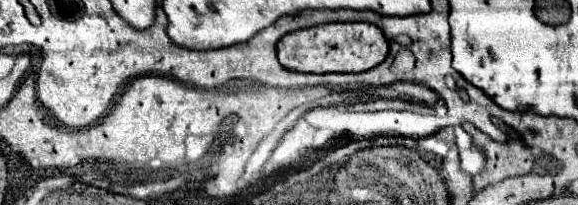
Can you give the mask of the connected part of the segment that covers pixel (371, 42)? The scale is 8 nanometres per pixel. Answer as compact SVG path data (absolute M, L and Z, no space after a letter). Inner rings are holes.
M320 24L286 34L278 42L278 60L284 68L296 72L364 72L378 66L388 54L388 40L374 24Z

